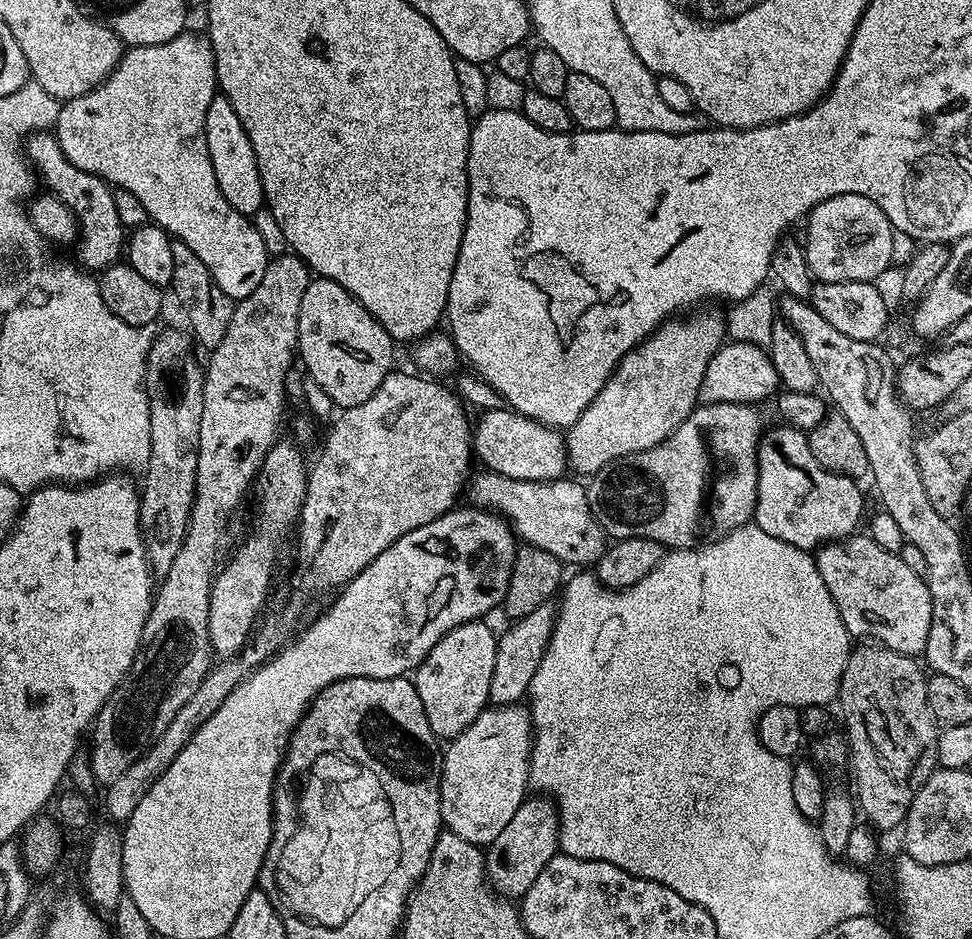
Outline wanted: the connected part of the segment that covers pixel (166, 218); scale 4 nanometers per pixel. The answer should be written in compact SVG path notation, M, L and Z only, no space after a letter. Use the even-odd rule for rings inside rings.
M188 35L175 36L170 42L158 46L129 47L115 70L97 88L67 101L61 107L60 116L54 125L54 135L62 146L62 152L66 154L66 158L70 158L70 162L74 162L74 166L78 166L78 170L93 172L96 176L107 180L109 185L130 190L130 194L135 194L138 197L138 202L142 202L142 206L146 206L149 217L155 223L159 224L169 236L190 246L190 250L194 250L194 254L198 254L198 258L202 258L202 262L206 262L206 270L210 270L214 282L226 295L233 298L243 298L256 289L258 282L262 282L262 274L266 274L270 253L268 253L267 246L264 245L263 234L252 225L253 221L249 217L243 216L238 210L234 210L234 206L230 206L230 202L226 202L222 190L218 190L218 178L214 178L214 166L210 162L210 150L204 133L206 110L212 99L218 94L216 57L212 55L211 43L203 35L200 35L201 37Z

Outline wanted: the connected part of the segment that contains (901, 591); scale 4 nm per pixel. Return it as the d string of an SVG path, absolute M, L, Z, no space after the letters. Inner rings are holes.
M853 534L839 542L823 545L814 559L826 584L826 590L830 590L830 598L834 598L834 606L838 606L838 614L842 614L842 622L849 637L864 636L860 638L867 638L913 658L923 653L932 621L930 590L927 579L914 574L914 570L910 570L910 566L902 562L899 554L882 550L882 546L878 546L878 542L874 542L867 534Z

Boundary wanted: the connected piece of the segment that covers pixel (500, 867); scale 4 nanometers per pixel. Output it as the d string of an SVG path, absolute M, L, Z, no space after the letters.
M525 798L520 801L514 818L510 818L510 822L502 829L502 834L498 834L498 838L494 838L494 842L487 845L486 851L484 852L484 870L489 885L501 897L522 898L526 894L526 890L530 890L530 886L534 886L534 878L538 878L538 874L542 874L542 866L546 866L546 862L550 862L550 858L554 858L558 854L560 834L556 805L548 798L536 799L540 800Z

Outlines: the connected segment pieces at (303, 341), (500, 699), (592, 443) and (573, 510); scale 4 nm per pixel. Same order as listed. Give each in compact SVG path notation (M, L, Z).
M309 279L306 294L302 294L296 334L298 356L299 359L304 359L304 364L308 367L307 375L322 386L322 390L330 397L337 409L353 408L366 402L366 398L370 398L370 394L374 394L374 390L378 390L378 386L382 386L389 372L393 371L392 337L345 288L338 286L338 282L333 280Z
M549 602L538 606L521 620L509 623L508 629L499 633L496 642L496 657L494 658L494 674L490 674L489 701L496 706L516 706L527 697L528 686L538 666L544 657L544 650L548 647L552 630L556 624L555 603Z
M696 312L685 320L669 318L647 336L637 348L631 348L620 364L612 371L612 377L602 386L600 393L586 406L586 410L566 432L569 467L577 475L593 476L608 464L624 456L633 456L666 439L697 407L702 378L710 358L726 340L726 320L716 312Z
M484 470L481 473L481 476L473 475L467 485L466 496L468 492L472 499L469 501L475 507L503 514L510 521L513 532L525 545L554 554L554 558L558 558L565 566L592 566L602 558L606 537L588 505L585 485L579 484L579 479L526 482L506 478L497 472Z

